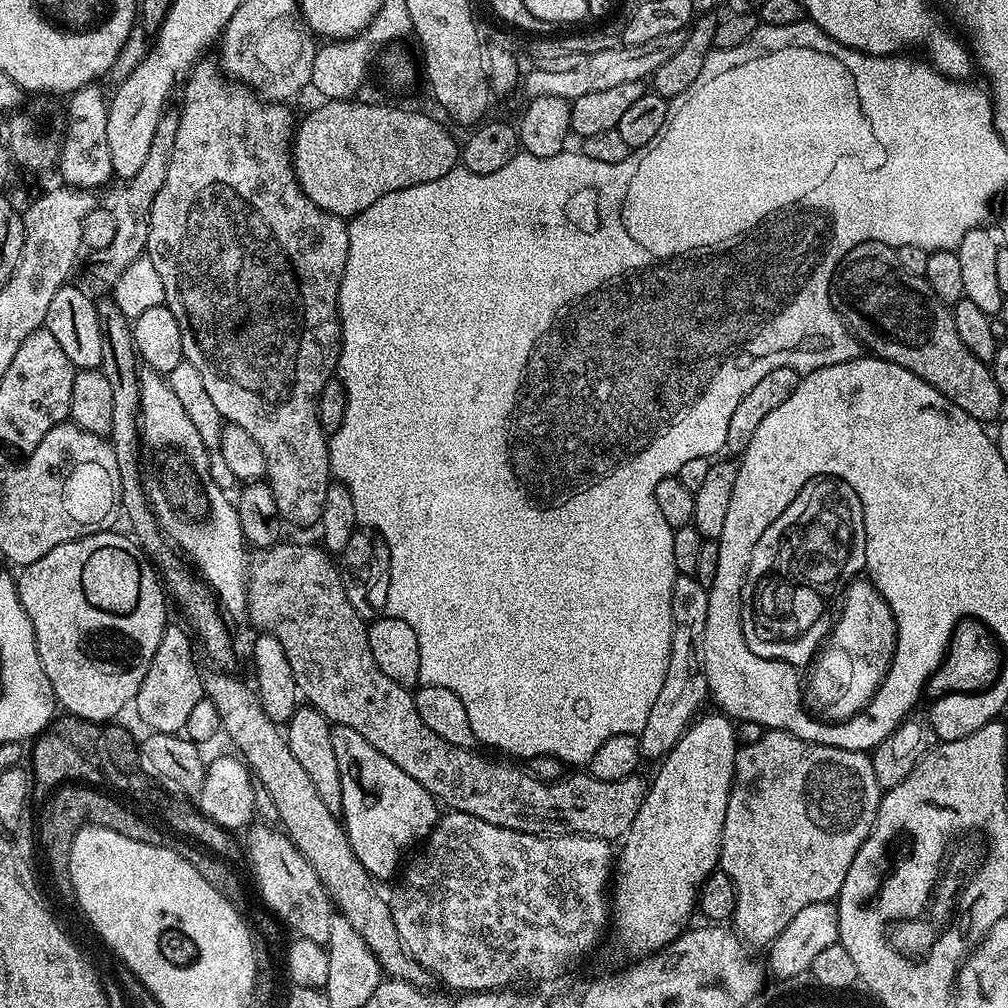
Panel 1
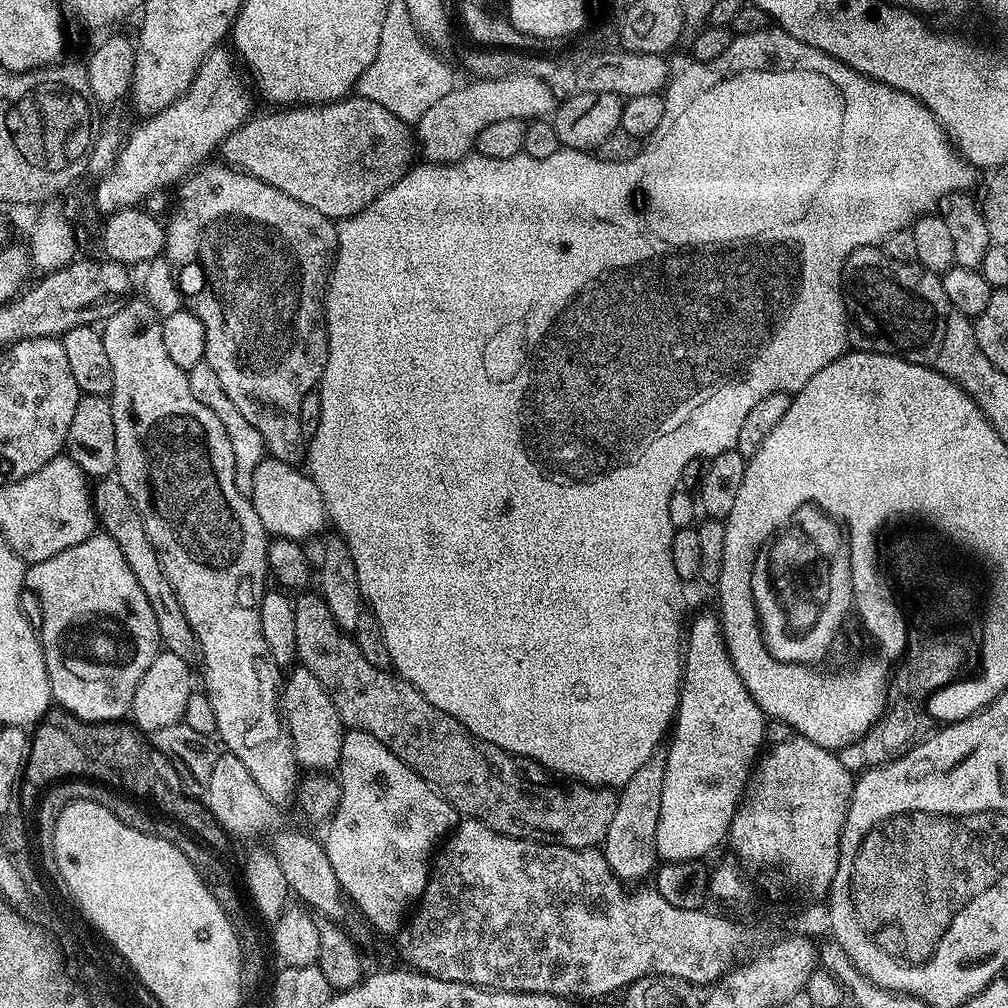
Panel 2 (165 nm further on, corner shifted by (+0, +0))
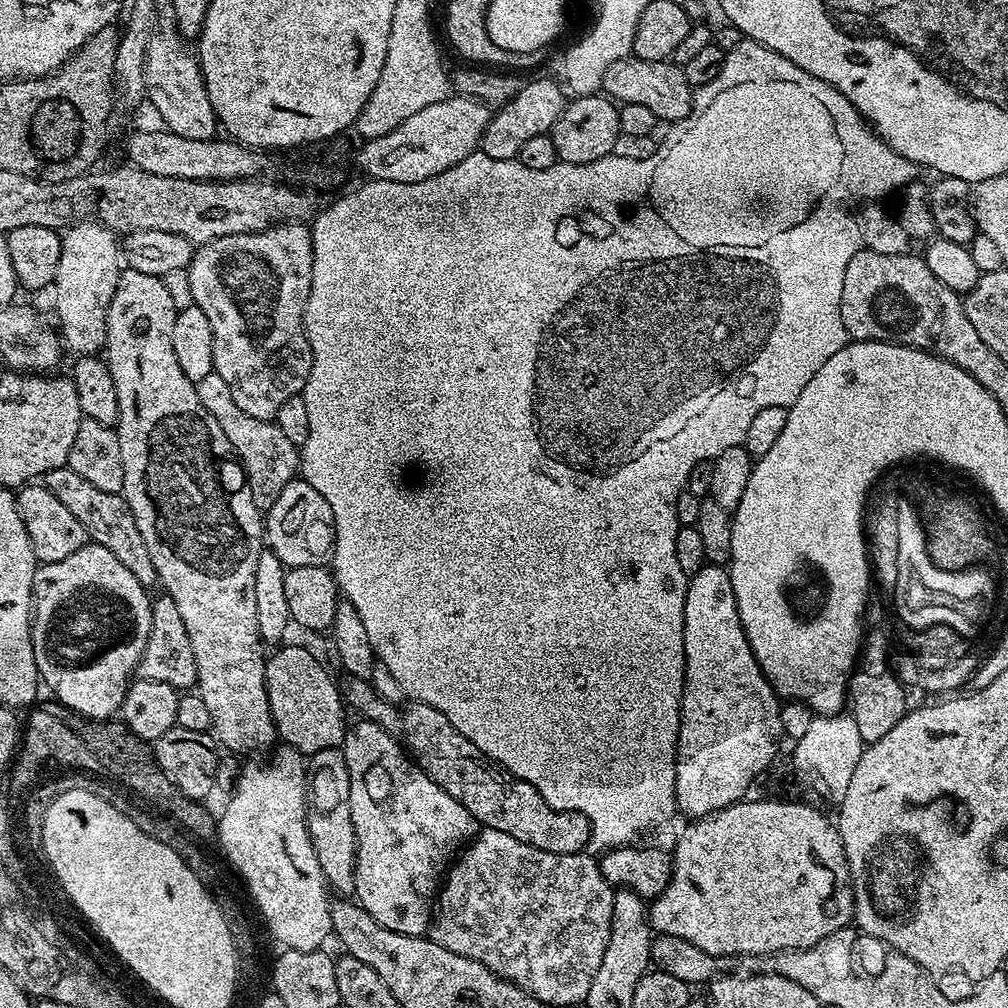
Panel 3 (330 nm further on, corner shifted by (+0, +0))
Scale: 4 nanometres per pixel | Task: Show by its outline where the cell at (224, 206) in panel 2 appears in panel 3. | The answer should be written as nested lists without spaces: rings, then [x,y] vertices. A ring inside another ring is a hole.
[[[304,222],[275,224],[273,228],[267,228],[265,232],[243,232],[242,234],[230,234],[222,238],[214,238],[210,242],[199,245],[193,251],[192,260],[189,262],[186,271],[190,278],[192,302],[200,307],[202,314],[206,314],[206,319],[210,321],[210,326],[214,330],[214,371],[228,383],[230,394],[234,394],[234,402],[238,402],[238,406],[242,410],[246,410],[246,414],[250,414],[250,418],[275,421],[282,402],[286,402],[286,398],[301,395],[310,378],[312,347],[304,333],[304,315],[306,314],[306,302],[310,298],[310,286],[314,274],[311,227]]]

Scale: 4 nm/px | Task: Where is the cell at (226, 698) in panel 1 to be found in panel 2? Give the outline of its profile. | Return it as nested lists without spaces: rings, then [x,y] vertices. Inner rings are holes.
[[[118,478],[97,479],[92,502],[103,535],[118,542],[118,550],[122,550],[122,558],[126,558],[126,566],[134,570],[134,578],[138,578],[138,586],[142,586],[142,594],[146,594],[146,602],[150,602],[150,610],[154,610],[154,622],[158,622],[158,634],[163,647],[178,654],[182,662],[193,666],[199,665],[202,657],[198,638],[174,594],[174,586],[170,586],[170,578],[166,578],[160,556],[146,534],[146,526],[142,522],[140,511],[137,510],[130,494],[126,494],[126,486],[122,486]]]

